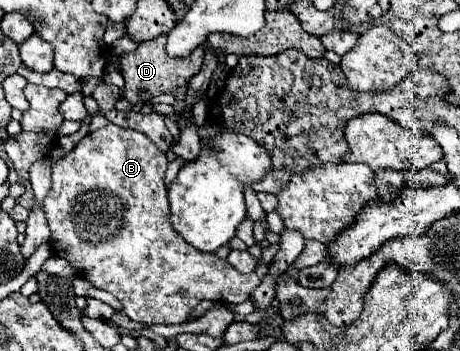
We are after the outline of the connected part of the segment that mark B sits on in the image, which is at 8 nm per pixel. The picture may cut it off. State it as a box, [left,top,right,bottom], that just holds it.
[44,123,260,325]

